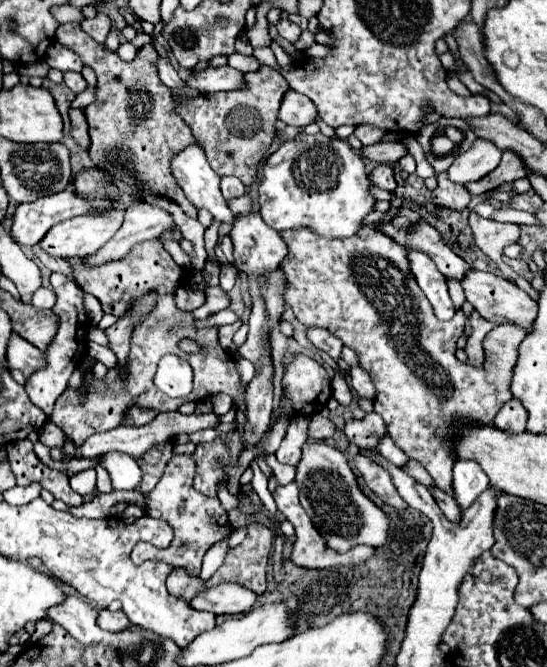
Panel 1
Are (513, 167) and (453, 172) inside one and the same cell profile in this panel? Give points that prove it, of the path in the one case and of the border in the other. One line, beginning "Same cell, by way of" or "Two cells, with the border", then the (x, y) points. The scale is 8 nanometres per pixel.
Two cells, with the border (466, 186), (468, 183), (478, 182), (478, 179), (483, 179), (494, 171), (500, 164), (503, 152)

